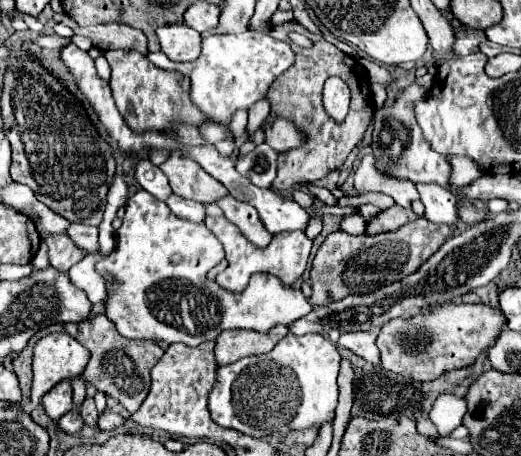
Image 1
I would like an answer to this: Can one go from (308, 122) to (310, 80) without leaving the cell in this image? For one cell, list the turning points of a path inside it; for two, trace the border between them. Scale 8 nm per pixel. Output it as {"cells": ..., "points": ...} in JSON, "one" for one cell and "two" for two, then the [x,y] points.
{"cells":"one","points":[[297,97]]}

